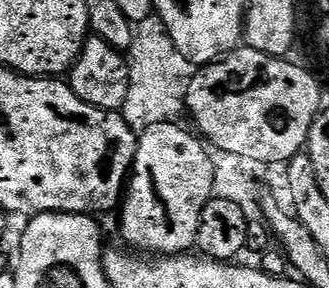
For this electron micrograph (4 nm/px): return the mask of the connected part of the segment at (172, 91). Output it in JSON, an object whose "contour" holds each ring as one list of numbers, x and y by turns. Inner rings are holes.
{"contour":[[158,16,134,23,131,31,131,48,126,55,129,72,129,92,121,111,132,130,142,132,153,124,175,122,184,117,187,105,187,89,193,77,191,61,181,52,169,36,165,24]]}

